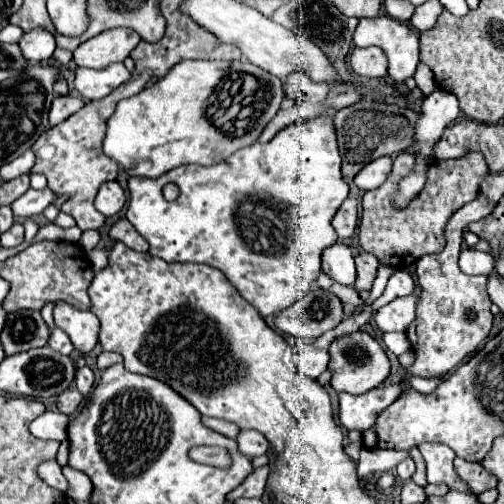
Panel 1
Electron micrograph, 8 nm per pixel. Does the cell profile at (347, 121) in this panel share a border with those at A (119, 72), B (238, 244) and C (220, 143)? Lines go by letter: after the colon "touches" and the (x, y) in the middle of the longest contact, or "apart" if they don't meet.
A: apart
B: touches (339, 150)
C: apart

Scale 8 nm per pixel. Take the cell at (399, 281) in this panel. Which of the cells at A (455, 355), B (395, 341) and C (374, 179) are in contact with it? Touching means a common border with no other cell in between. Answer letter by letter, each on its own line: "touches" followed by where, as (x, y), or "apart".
A: touches (416, 281)
B: apart
C: apart

